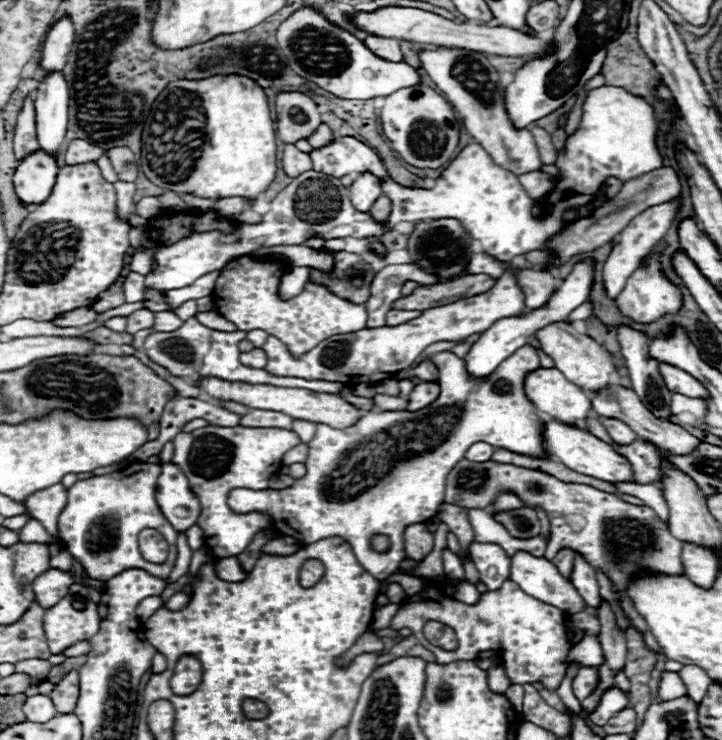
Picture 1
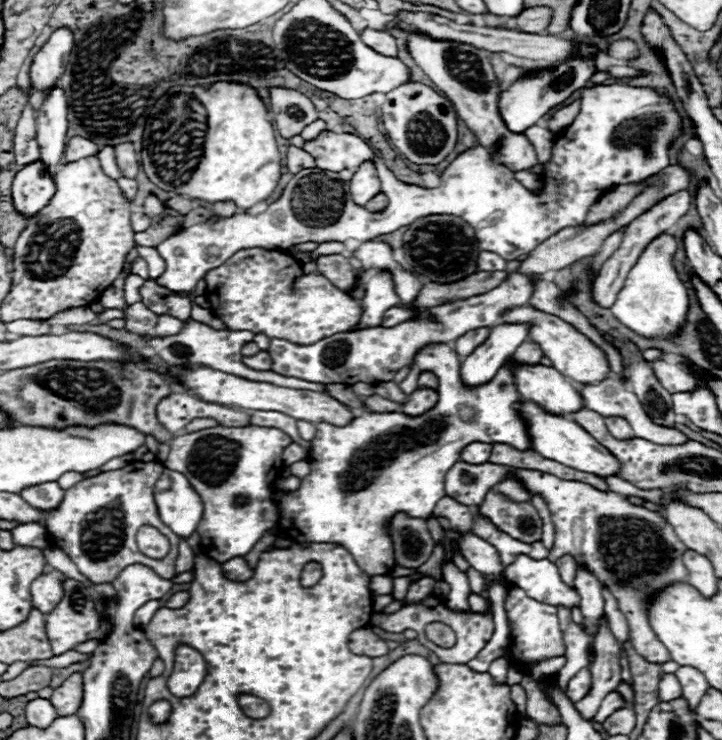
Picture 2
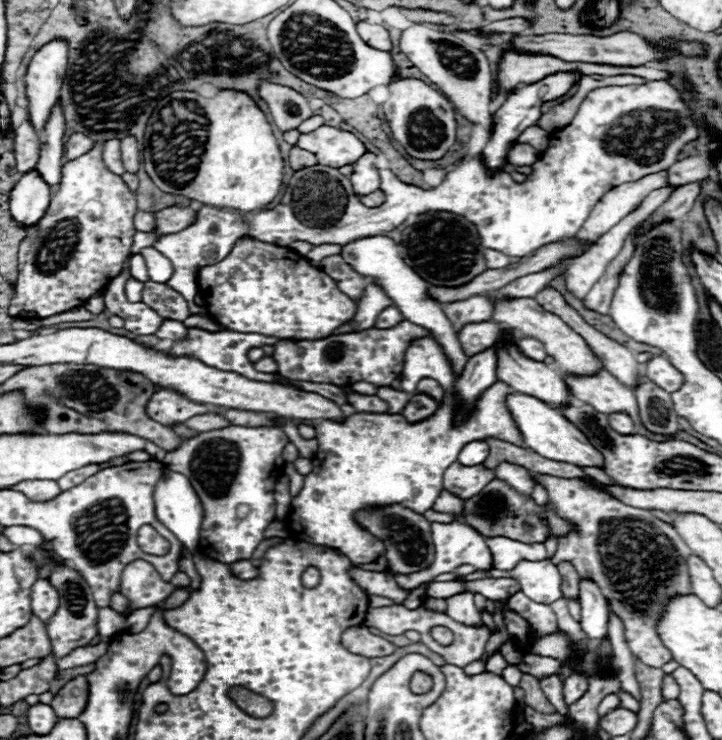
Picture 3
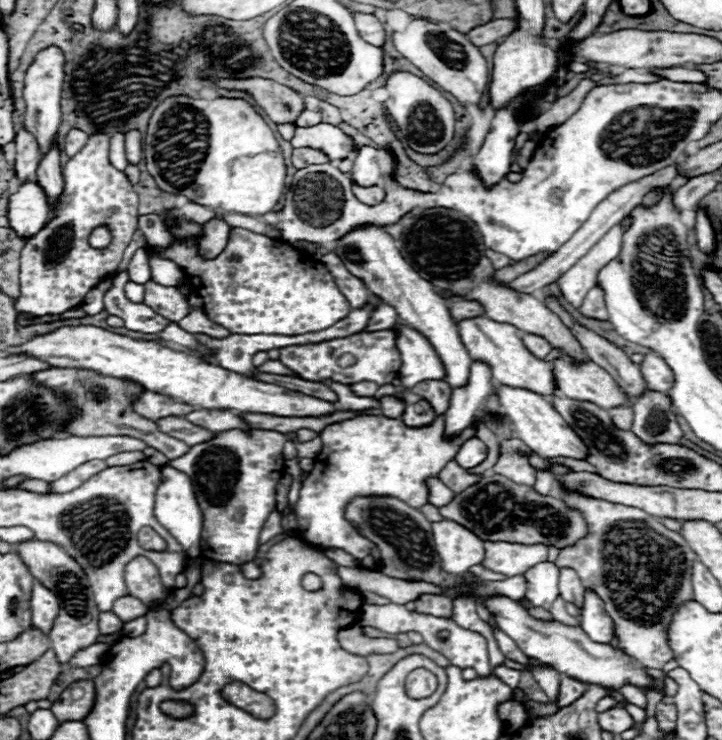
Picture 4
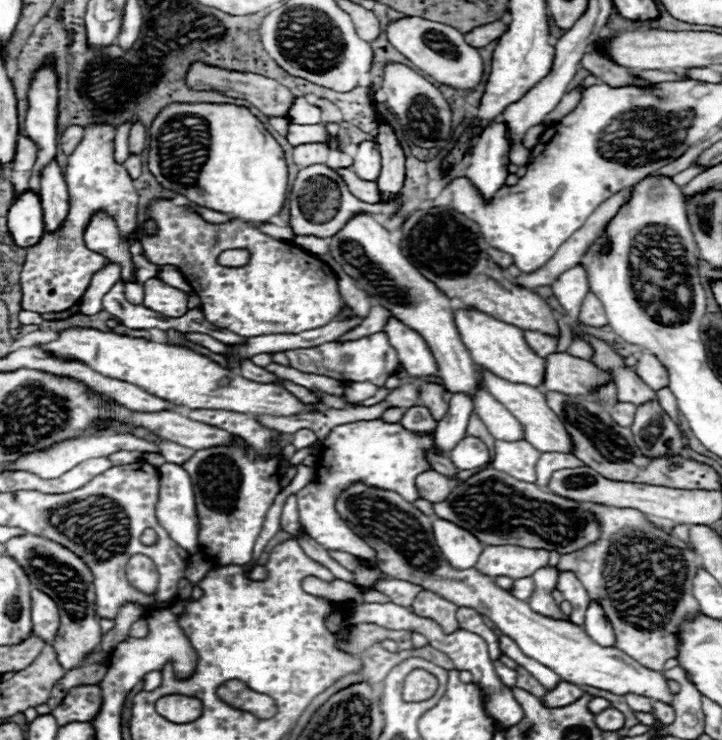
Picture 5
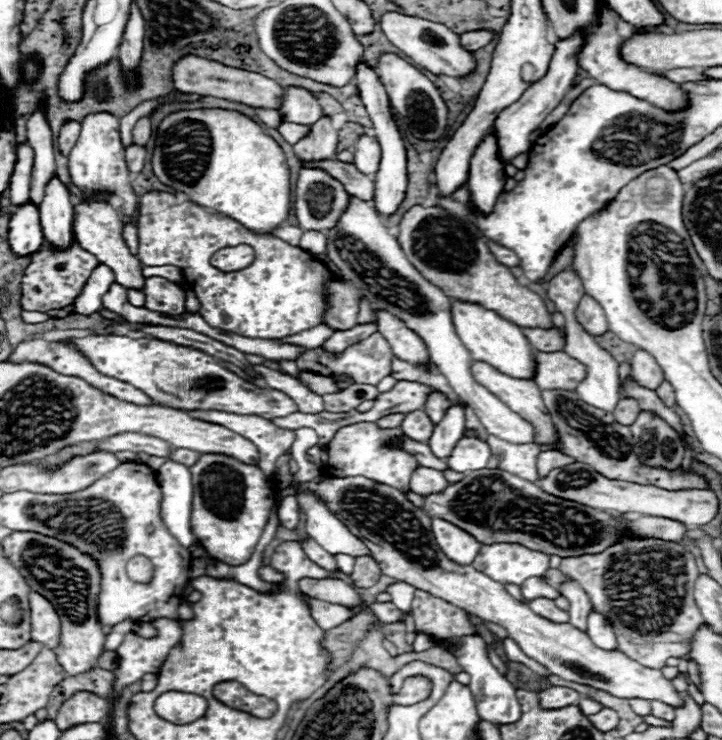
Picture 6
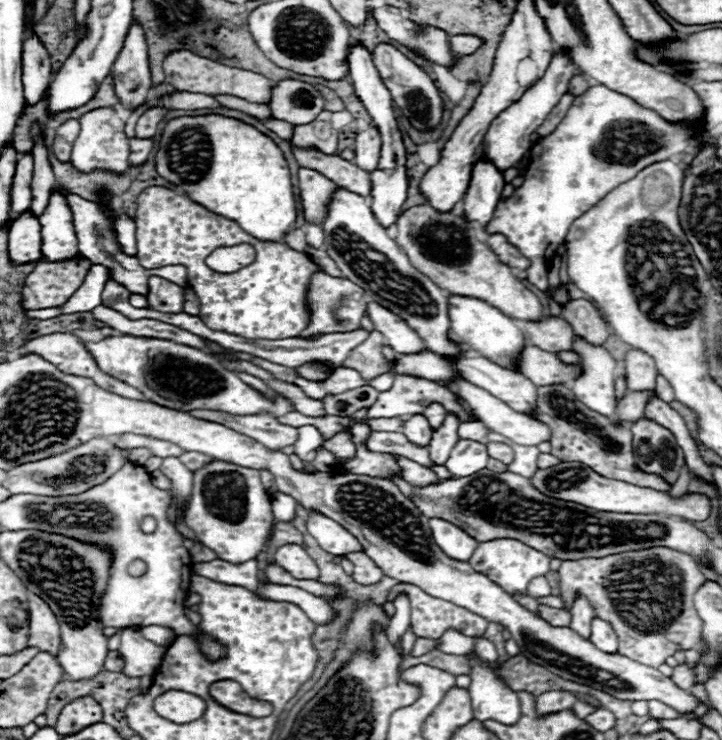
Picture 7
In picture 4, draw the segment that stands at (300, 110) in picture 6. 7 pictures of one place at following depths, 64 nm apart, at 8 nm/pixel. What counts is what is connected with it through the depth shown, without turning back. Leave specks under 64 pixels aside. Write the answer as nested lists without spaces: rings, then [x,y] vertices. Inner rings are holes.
[[[304,110],[300,114],[300,118],[296,120],[296,126],[302,126],[302,128],[308,128],[308,126],[316,126],[322,122],[322,116],[320,112],[312,112],[312,110]]]

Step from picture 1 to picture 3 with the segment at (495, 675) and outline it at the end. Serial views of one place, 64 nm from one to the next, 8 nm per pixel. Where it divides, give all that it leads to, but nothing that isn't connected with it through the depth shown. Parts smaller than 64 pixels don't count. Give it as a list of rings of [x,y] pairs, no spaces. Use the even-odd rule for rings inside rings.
[[[494,654],[494,656],[490,656],[486,670],[492,672],[492,674],[496,674],[496,676],[502,676],[500,672],[502,672],[506,666],[508,666],[508,662],[502,658],[502,654]]]

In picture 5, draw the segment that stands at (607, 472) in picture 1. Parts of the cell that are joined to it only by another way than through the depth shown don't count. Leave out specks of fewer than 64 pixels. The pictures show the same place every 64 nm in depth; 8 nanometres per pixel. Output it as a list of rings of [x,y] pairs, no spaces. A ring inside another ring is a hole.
[[[482,368],[482,382],[488,388],[488,392],[492,392],[492,396],[504,406],[508,408],[508,412],[512,416],[516,416],[516,420],[522,424],[524,428],[524,440],[530,442],[538,452],[562,452],[562,454],[574,454],[574,442],[570,438],[570,434],[566,432],[562,420],[550,410],[550,406],[546,404],[546,396],[536,390],[536,388],[528,388],[524,384],[508,384],[506,380],[500,380],[498,376],[490,374],[486,368]]]

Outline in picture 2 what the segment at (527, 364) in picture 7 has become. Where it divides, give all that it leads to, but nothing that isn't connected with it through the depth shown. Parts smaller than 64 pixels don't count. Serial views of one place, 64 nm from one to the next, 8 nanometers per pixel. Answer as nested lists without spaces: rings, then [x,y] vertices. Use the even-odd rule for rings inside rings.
[[[606,378],[604,382],[600,384],[592,384],[592,386],[582,386],[580,388],[580,394],[584,396],[584,402],[586,402],[586,408],[598,412],[600,416],[620,416],[620,418],[626,418],[628,424],[632,426],[632,430],[636,432],[638,438],[644,438],[644,440],[650,440],[654,444],[666,444],[666,446],[678,446],[678,444],[686,444],[690,438],[686,434],[682,434],[680,430],[676,428],[666,428],[666,426],[658,426],[652,422],[652,418],[644,412],[640,400],[636,398],[636,394],[630,390],[628,384],[620,382],[620,380],[612,380],[612,378]]]

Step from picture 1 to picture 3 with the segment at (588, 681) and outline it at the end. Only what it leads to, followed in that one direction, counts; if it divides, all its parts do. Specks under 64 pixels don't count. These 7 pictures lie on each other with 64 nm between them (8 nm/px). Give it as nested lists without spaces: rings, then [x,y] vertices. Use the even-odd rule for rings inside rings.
[[[580,672],[564,680],[564,700],[568,700],[568,704],[574,704],[576,700],[580,700],[586,690],[588,690],[588,676],[582,676]]]

